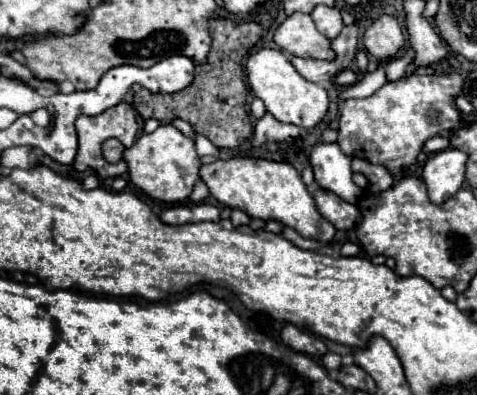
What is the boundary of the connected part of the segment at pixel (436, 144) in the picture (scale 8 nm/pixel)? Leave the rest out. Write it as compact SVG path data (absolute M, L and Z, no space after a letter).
M435 135L435 137L431 137L431 139L427 139L427 141L423 143L423 151L425 151L427 155L439 153L439 151L443 151L443 149L447 149L447 147L449 147L449 139L447 139L445 135Z

